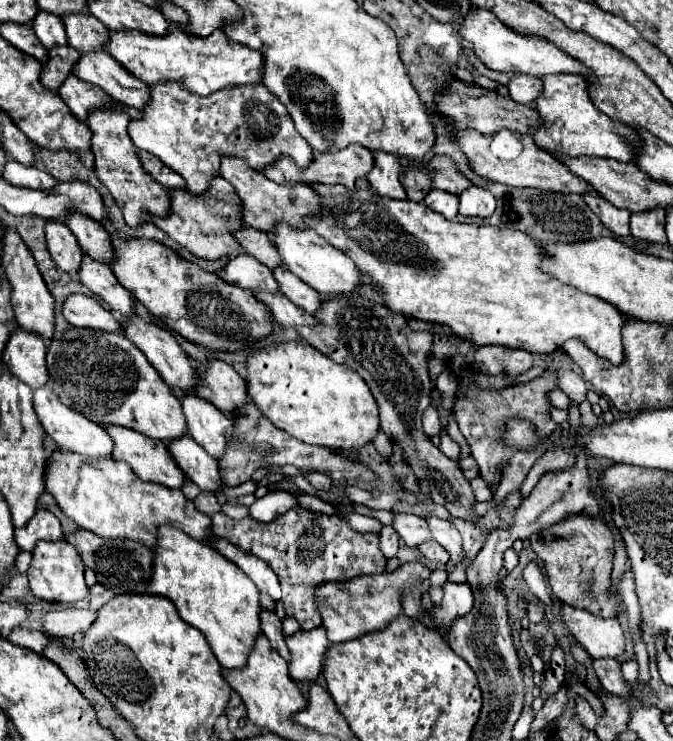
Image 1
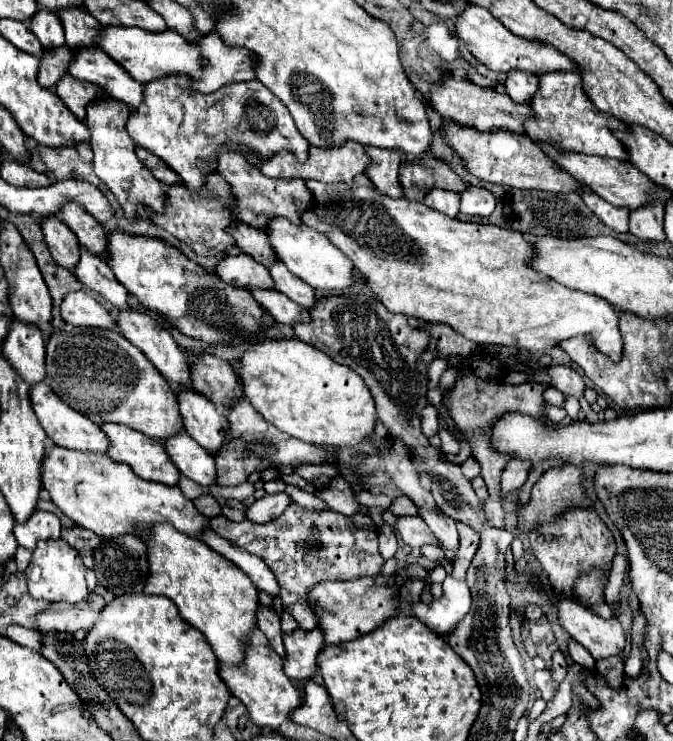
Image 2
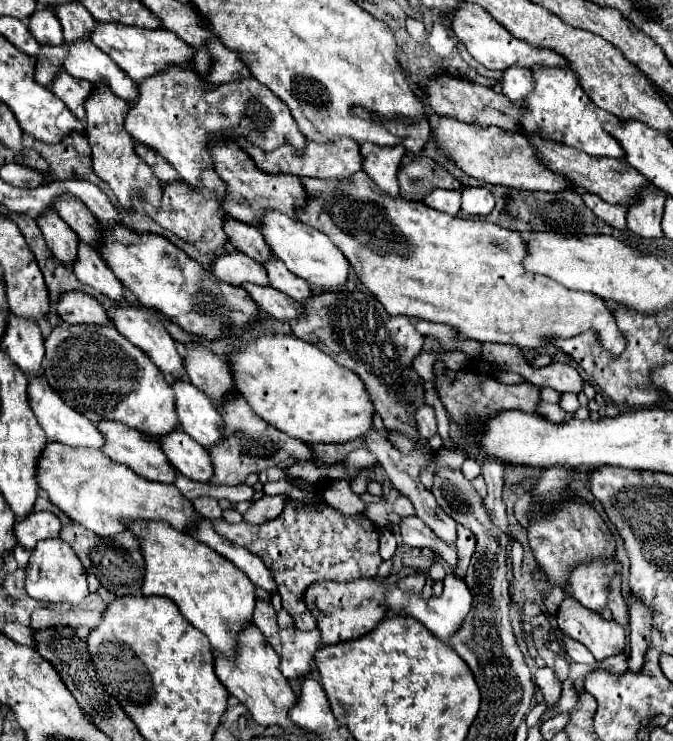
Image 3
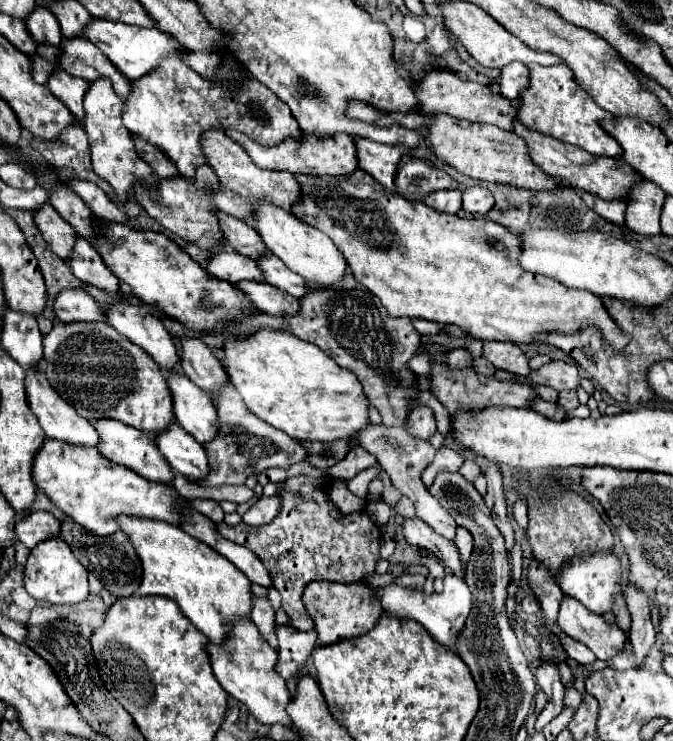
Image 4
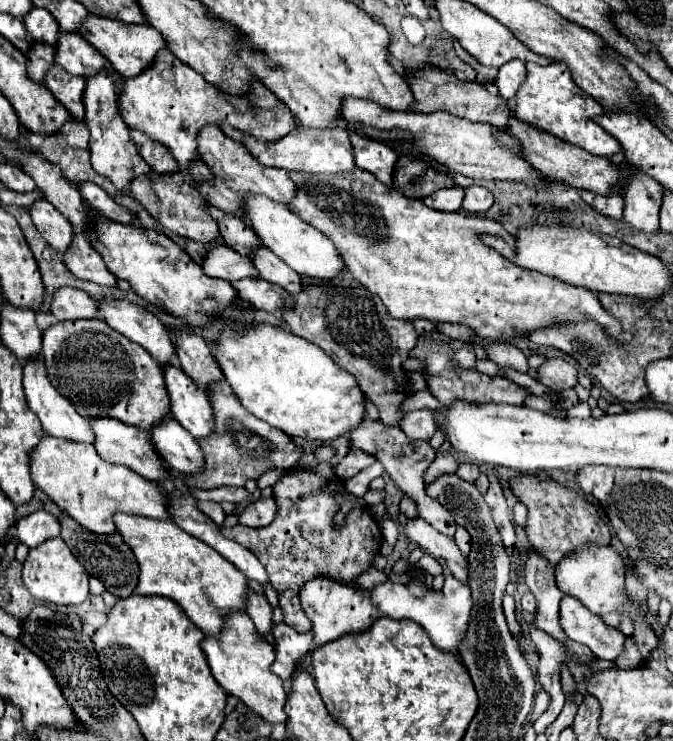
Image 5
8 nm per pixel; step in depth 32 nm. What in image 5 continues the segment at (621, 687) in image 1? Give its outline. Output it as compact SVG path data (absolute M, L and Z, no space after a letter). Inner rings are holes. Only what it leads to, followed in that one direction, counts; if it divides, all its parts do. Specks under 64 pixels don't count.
M628 638L624 652L616 658L616 664L618 664L618 668L636 668L636 666L640 666L640 662L642 662L642 656L640 656L638 646Z

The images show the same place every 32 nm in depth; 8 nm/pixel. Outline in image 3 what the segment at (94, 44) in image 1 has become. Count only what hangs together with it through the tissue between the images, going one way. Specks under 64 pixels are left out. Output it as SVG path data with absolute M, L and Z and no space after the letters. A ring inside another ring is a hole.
M60 4L60 8L54 8L54 14L62 24L66 44L76 40L88 40L96 20L92 18L92 14L86 12L82 4Z

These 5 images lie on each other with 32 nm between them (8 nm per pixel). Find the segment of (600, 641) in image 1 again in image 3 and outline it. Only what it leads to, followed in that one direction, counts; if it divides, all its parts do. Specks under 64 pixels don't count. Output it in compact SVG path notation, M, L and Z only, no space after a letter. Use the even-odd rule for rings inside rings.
M572 596L562 600L556 620L558 628L566 636L582 642L596 660L606 660L608 656L624 650L624 628L620 628L616 620L606 620L600 614L584 608Z

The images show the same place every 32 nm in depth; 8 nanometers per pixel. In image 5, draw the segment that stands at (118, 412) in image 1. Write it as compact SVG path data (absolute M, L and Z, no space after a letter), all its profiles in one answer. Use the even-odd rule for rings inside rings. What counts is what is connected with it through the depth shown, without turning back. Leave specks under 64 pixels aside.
M58 288L50 302L50 314L56 320L66 320L52 324L42 332L42 356L48 368L48 378L56 390L68 398L76 412L88 418L118 418L130 426L152 428L168 414L168 392L164 388L164 372L160 364L136 342L128 340L124 334L112 330L104 320L98 320L96 302L78 288Z

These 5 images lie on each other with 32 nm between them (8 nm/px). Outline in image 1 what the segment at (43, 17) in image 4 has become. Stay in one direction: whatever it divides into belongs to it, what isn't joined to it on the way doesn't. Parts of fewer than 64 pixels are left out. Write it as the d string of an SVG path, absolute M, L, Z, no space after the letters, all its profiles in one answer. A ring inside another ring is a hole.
M42 10L42 14L36 14L36 20L32 20L32 28L38 36L38 40L44 44L44 48L54 48L54 46L66 46L66 30L60 20L60 16L52 16Z

